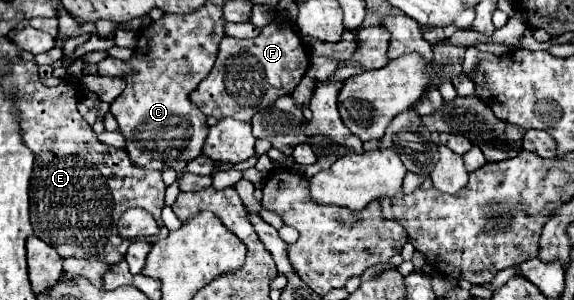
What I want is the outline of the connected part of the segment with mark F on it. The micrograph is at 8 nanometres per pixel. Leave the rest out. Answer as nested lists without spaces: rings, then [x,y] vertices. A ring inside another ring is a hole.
[[[273,22],[261,30],[253,40],[239,40],[225,36],[219,44],[219,56],[211,74],[191,94],[193,102],[207,116],[237,118],[249,122],[257,110],[273,106],[273,102],[285,94],[291,94],[301,82],[309,66],[307,50],[301,36],[289,26],[289,22]]]

